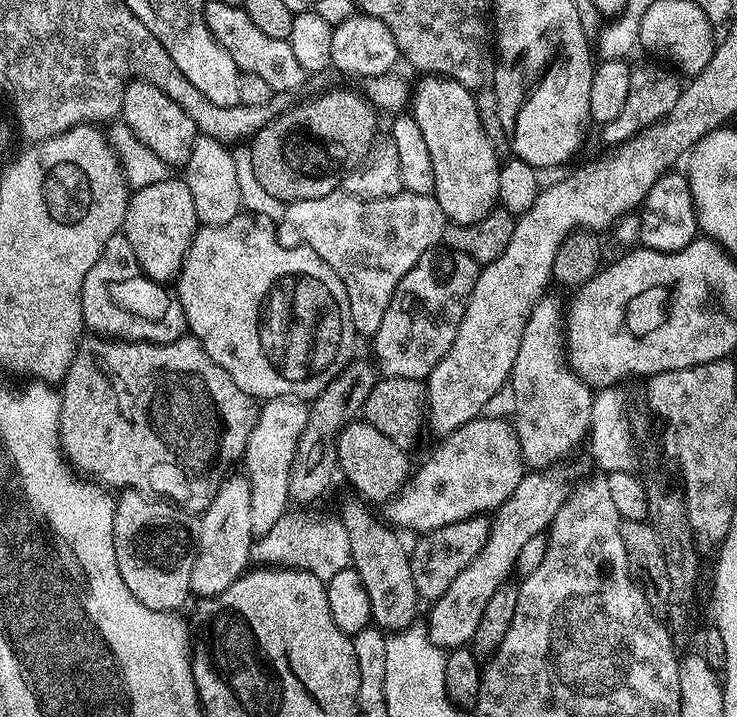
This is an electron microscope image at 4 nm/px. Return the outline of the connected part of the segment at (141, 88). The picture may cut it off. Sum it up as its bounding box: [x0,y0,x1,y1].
[120,79,198,166]

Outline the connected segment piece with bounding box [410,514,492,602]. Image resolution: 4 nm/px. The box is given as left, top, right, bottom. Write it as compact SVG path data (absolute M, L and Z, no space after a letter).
M481 514L471 516L465 520L459 520L453 524L442 526L438 530L421 535L416 545L411 545L410 559L412 561L412 573L414 574L414 586L416 595L421 601L435 602L450 590L450 582L478 558L482 546L486 546L486 540L492 530L489 517Z

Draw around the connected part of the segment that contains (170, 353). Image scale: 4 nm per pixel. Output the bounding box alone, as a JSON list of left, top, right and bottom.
[60,334,260,514]

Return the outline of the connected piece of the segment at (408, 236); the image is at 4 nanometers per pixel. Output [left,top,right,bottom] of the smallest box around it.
[284,190,446,338]

